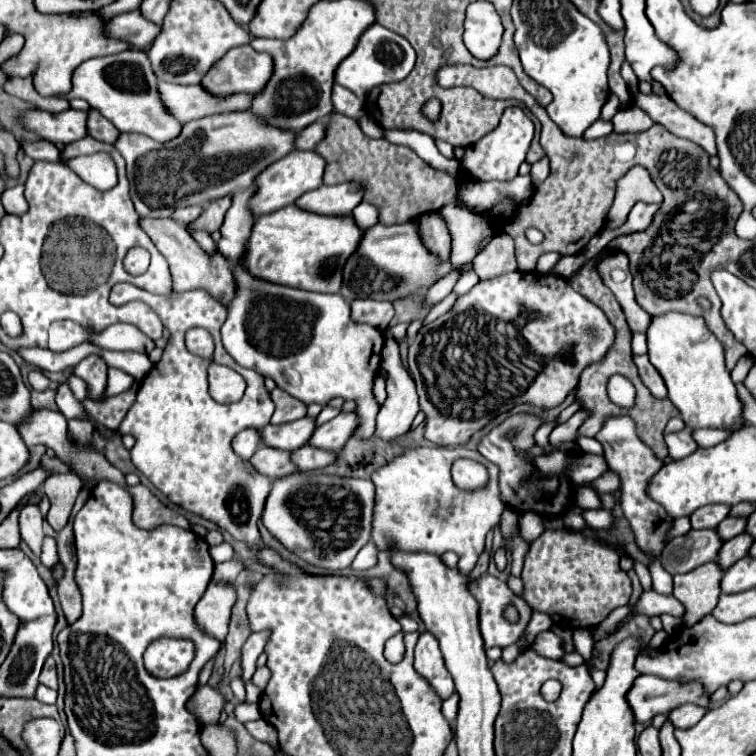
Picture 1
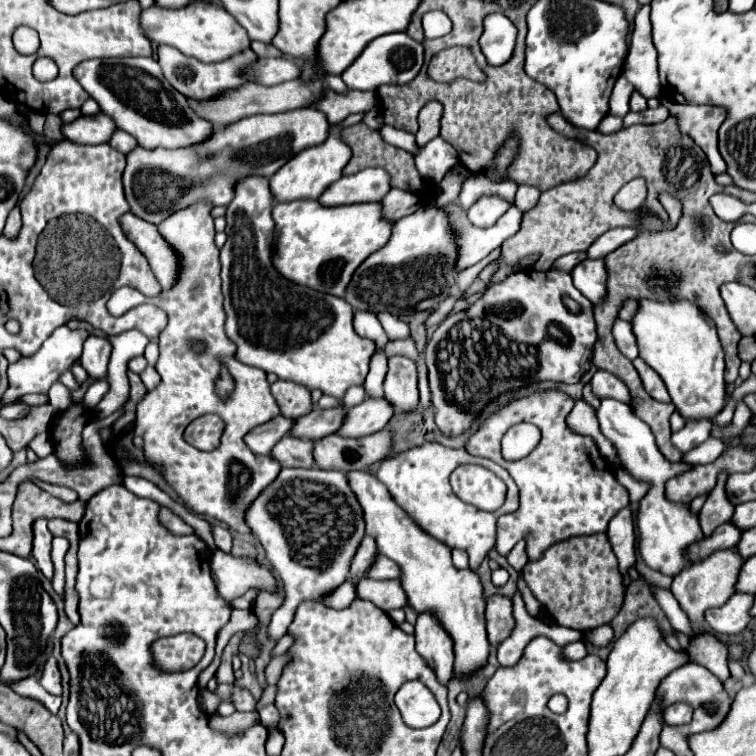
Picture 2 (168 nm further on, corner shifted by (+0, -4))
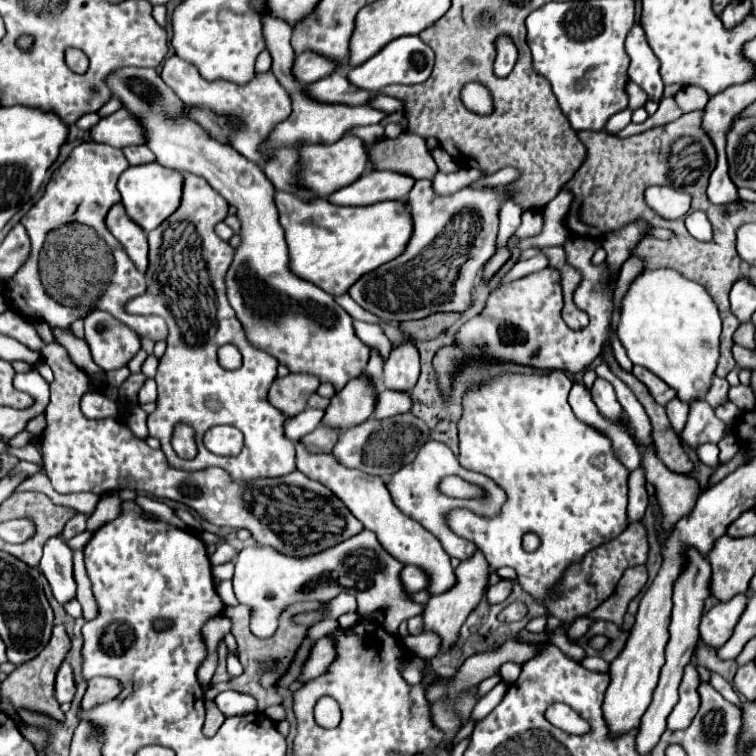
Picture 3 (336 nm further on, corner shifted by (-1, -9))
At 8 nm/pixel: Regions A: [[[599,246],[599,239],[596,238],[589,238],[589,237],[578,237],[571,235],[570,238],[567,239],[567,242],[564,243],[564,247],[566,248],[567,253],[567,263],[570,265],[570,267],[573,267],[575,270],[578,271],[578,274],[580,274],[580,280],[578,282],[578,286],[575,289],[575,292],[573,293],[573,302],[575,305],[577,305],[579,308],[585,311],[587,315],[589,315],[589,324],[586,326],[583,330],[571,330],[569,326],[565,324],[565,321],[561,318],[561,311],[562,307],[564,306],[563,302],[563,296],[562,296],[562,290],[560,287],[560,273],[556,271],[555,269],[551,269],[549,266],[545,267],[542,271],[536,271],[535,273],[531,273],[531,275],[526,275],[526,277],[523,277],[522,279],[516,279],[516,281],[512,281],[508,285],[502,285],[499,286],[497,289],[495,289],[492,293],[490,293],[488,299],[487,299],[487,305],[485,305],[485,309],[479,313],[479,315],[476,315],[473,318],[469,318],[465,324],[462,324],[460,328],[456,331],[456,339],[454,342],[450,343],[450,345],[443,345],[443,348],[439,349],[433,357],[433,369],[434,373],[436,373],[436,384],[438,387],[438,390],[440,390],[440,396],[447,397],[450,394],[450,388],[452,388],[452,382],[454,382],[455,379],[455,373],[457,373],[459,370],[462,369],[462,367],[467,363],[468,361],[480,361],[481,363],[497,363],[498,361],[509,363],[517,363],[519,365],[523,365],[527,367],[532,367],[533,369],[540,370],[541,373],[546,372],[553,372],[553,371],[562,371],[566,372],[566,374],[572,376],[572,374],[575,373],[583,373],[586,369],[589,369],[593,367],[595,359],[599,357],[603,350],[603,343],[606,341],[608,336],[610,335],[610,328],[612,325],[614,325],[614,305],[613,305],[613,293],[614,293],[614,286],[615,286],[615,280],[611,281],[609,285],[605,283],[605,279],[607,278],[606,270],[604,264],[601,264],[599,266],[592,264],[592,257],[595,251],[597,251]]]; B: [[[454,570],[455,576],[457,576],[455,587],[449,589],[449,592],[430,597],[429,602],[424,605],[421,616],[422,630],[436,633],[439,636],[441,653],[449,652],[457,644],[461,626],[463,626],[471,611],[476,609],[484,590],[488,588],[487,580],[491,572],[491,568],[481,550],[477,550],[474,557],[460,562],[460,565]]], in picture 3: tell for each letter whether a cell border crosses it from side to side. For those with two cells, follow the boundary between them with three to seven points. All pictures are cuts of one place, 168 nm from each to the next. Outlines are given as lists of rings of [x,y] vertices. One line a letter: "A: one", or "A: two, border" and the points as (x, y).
A: one
B: one

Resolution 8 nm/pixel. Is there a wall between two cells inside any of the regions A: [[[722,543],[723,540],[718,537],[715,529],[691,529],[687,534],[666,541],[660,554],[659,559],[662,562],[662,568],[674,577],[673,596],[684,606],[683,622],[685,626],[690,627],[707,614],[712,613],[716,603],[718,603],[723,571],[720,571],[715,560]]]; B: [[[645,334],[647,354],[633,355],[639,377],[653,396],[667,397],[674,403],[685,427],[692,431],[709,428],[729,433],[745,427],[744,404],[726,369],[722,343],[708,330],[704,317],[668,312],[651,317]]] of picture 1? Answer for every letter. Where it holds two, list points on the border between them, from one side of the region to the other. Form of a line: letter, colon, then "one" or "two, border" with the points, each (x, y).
A: two, border (714, 561), (707, 561), (686, 573), (677, 573), (673, 576)
B: two, border (647, 354), (649, 362), (665, 383), (667, 396)

